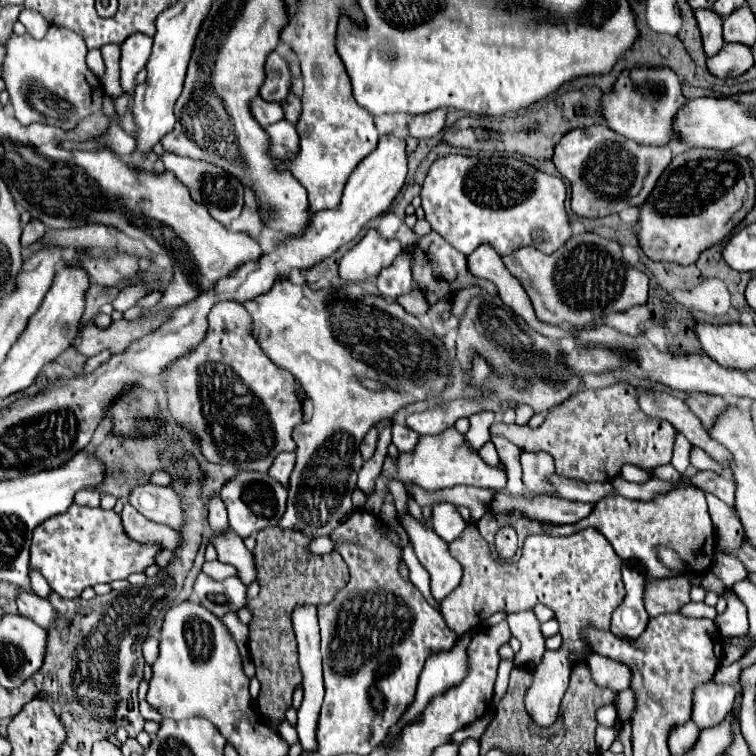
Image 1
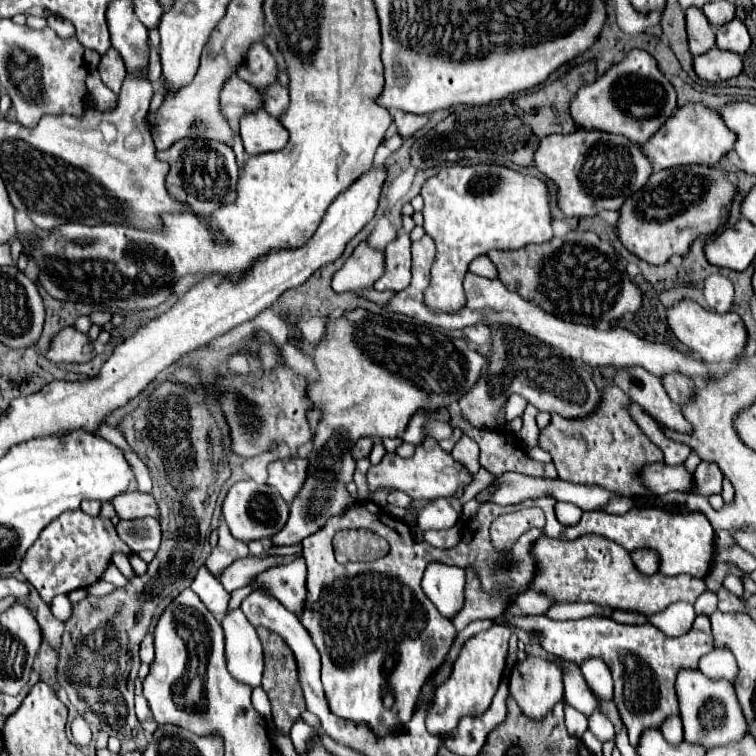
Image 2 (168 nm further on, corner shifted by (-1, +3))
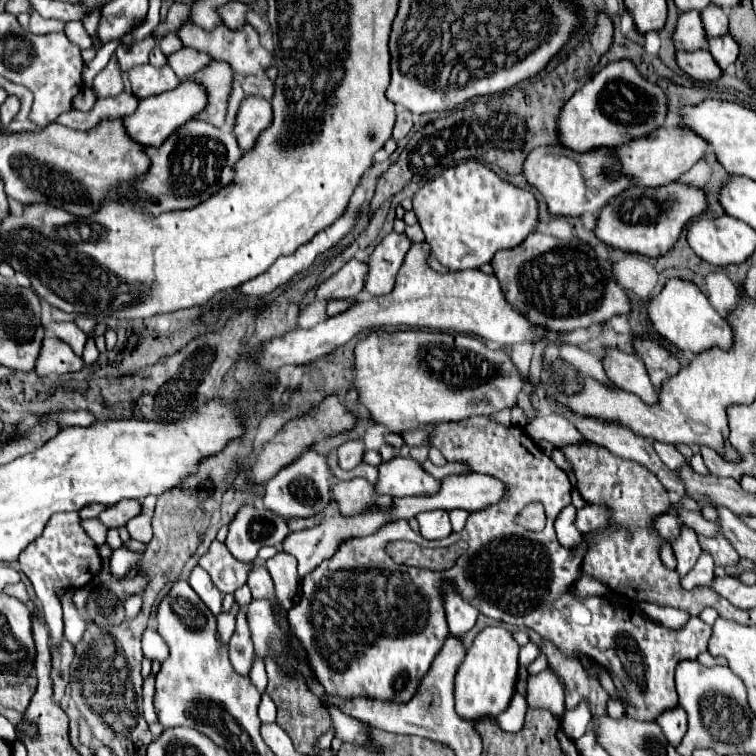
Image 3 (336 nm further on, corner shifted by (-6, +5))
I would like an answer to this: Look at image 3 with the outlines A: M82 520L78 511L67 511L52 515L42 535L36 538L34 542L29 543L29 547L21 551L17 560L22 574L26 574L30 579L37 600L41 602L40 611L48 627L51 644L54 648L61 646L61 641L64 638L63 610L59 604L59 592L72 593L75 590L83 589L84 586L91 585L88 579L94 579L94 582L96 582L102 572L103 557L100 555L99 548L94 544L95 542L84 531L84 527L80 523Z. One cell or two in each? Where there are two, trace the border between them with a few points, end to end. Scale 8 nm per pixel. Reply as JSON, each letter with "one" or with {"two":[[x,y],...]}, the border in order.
{"A":"one"}

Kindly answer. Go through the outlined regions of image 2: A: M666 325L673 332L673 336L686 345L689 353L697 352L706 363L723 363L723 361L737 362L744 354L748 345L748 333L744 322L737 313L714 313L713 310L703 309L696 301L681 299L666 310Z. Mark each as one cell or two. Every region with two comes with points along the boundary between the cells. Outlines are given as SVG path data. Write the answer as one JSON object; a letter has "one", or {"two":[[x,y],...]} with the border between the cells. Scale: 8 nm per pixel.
{"A":"one"}

